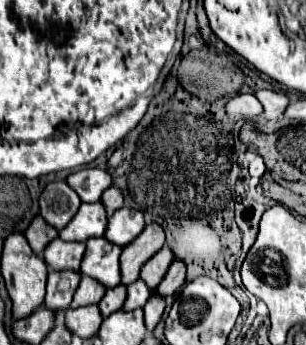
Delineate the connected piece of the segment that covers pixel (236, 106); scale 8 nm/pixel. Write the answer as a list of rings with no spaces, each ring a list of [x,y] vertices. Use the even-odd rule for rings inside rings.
[[[239,94],[239,96],[235,96],[235,98],[229,100],[227,114],[251,118],[251,116],[263,114],[263,106],[259,104],[259,100],[255,100],[253,94]]]

